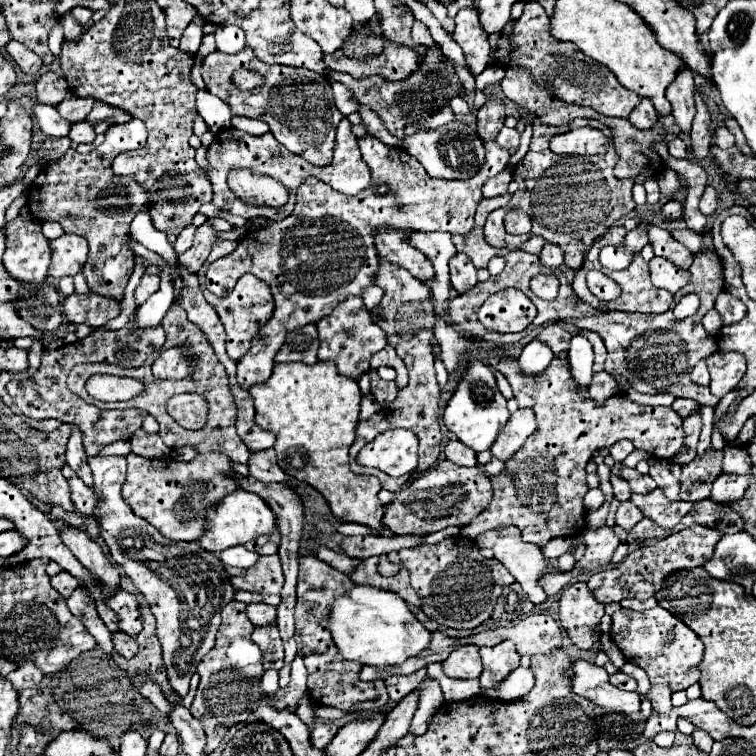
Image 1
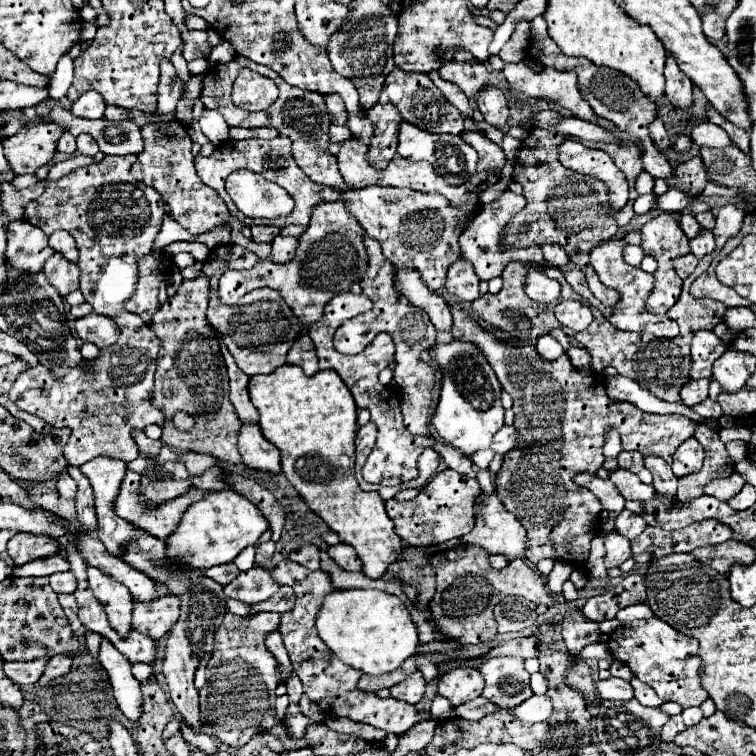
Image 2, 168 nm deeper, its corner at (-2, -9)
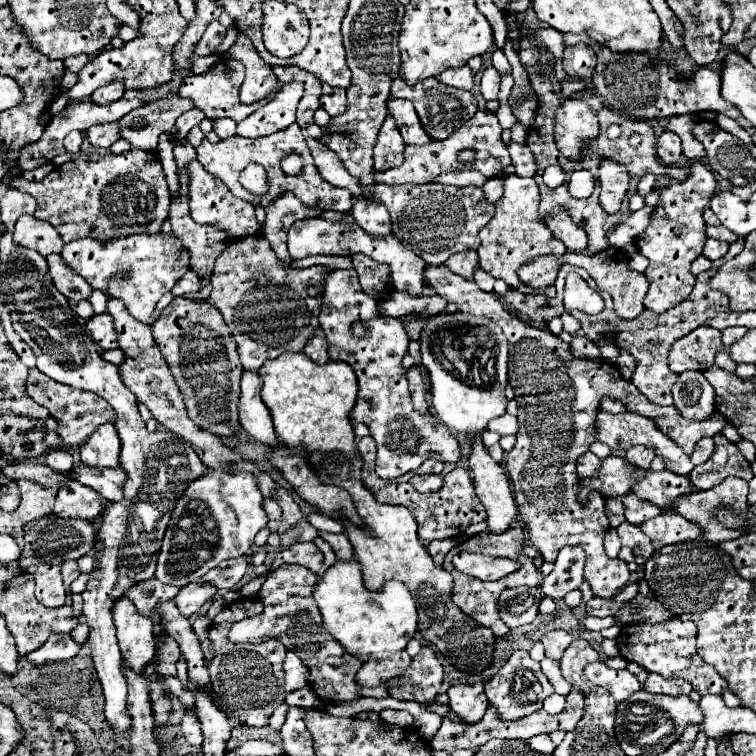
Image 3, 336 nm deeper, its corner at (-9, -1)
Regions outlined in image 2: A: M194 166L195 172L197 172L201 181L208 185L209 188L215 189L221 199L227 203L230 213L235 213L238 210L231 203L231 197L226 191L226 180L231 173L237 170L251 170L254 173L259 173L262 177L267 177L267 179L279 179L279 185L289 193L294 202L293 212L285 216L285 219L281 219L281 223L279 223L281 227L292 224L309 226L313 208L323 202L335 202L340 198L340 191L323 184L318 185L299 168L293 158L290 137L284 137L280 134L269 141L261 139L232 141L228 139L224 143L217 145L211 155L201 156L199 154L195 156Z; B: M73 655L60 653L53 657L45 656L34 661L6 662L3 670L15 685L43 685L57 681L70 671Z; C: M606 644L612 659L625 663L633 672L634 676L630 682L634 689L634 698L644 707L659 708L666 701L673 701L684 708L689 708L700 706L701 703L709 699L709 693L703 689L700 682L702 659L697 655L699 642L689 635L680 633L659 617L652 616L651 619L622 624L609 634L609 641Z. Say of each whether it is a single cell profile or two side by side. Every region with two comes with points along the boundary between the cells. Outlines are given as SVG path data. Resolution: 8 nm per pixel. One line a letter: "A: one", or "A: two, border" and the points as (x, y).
A: one
B: two, border (50, 657), (44, 670), (36, 683)
C: two, border (633, 676), (648, 684), (666, 700)

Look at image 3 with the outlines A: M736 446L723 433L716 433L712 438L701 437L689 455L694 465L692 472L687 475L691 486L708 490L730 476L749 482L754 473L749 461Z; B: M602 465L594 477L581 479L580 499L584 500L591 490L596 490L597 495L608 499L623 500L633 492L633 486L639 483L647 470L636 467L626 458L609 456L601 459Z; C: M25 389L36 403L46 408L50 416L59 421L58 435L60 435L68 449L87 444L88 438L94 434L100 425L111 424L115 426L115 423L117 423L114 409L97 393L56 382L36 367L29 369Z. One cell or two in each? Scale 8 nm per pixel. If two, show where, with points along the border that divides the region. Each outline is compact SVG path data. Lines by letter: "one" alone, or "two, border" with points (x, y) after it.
A: two, border (712, 438), (714, 443), (712, 454), (704, 462), (694, 466)
B: one
C: one

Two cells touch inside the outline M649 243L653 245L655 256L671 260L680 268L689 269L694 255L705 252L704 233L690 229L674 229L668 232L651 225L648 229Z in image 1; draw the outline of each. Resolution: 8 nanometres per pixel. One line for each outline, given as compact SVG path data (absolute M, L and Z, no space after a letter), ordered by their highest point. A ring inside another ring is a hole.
M651 225L648 229L648 239L653 245L655 256L671 260L680 268L689 269L691 267L694 259L693 253L681 242L677 242L668 230Z
M674 229L670 231L671 236L686 246L693 255L705 252L704 249L704 233L695 233L690 229Z

